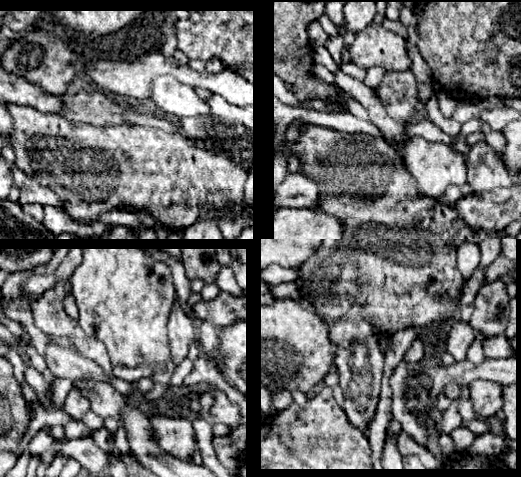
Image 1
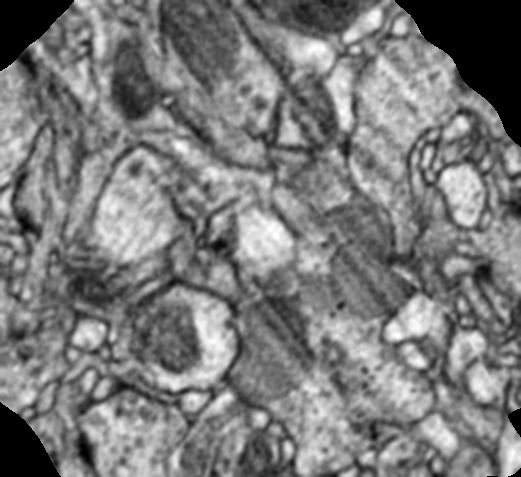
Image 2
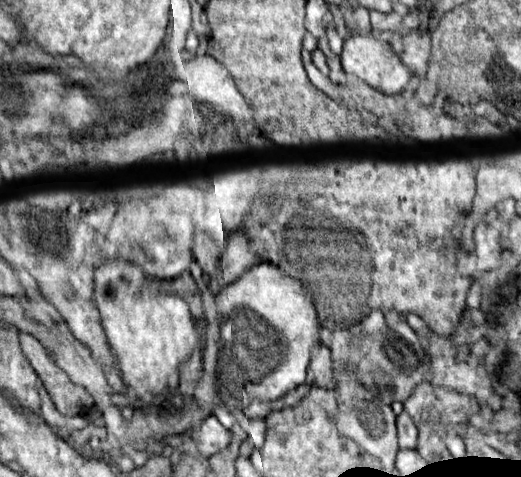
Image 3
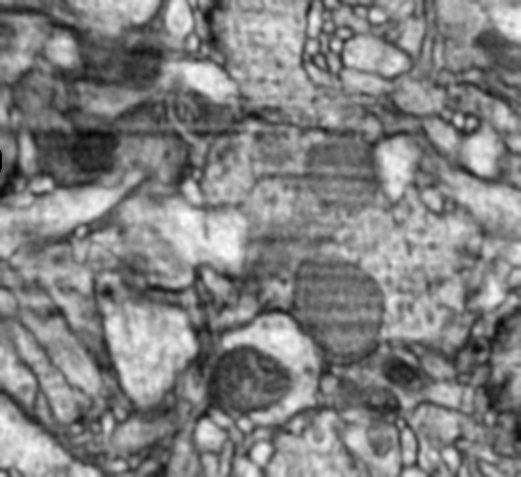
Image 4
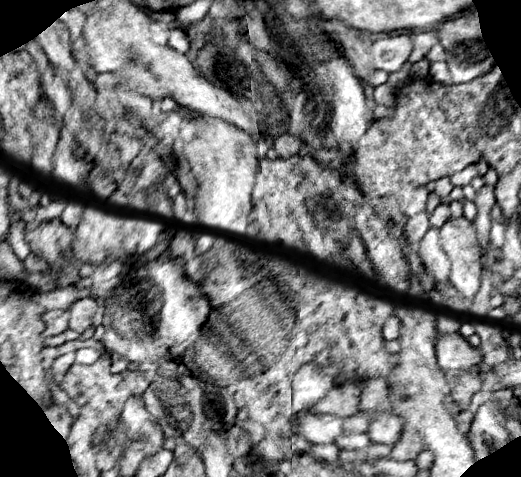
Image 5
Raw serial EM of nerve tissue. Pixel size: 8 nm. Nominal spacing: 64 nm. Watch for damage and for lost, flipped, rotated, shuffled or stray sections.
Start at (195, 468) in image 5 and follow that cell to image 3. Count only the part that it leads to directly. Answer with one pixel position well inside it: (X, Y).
(452, 407)

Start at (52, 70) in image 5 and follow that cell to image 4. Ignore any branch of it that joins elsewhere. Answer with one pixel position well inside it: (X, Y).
(0, 299)

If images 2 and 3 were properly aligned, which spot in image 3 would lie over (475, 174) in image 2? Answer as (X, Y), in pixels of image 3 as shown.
(366, 38)

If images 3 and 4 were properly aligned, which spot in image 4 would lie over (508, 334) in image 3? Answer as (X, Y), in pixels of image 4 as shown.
(512, 358)

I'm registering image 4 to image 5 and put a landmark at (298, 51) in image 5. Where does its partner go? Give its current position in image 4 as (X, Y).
(135, 86)

